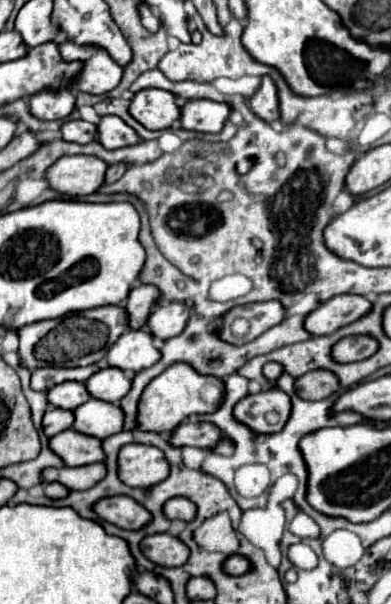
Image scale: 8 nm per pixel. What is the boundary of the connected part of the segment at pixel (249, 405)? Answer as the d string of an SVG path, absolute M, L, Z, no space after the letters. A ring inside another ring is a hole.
M268 389L256 395L246 395L242 401L238 401L238 405L234 407L234 417L246 423L254 433L262 435L262 433L278 433L286 425L290 411L292 411L290 397L280 389ZM268 411L276 411L280 415L280 421L276 425L270 425L266 421L264 415Z

